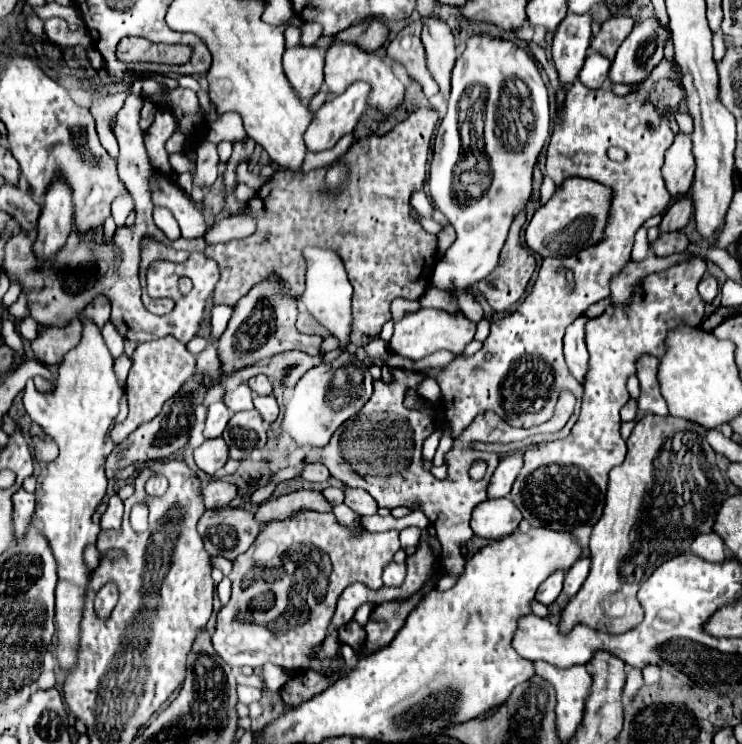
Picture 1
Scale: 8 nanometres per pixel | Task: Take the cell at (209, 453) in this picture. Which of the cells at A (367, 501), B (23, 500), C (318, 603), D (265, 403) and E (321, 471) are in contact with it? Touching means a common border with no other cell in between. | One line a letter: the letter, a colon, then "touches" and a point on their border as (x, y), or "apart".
A: apart
B: apart
C: apart
D: apart
E: apart

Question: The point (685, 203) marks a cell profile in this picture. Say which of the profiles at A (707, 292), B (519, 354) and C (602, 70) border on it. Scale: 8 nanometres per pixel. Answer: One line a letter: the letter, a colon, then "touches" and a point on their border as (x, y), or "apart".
A: apart
B: touches (668, 207)
C: apart

